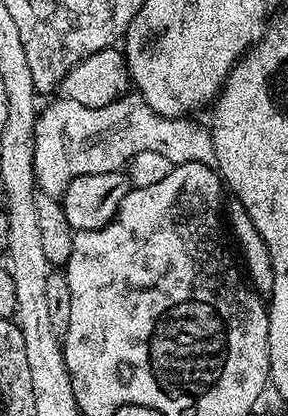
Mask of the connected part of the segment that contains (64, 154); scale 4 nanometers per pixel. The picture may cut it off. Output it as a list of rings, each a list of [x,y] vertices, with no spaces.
[[[127,94],[122,99],[99,108],[80,106],[80,102],[58,98],[55,104],[39,111],[38,121],[34,124],[34,176],[37,185],[48,195],[61,198],[74,178],[80,178],[84,174],[104,174],[125,169],[133,156],[144,150],[153,150],[175,165],[198,162],[209,168],[217,167],[215,147],[209,129],[193,120],[189,117],[160,115],[137,94]]]

